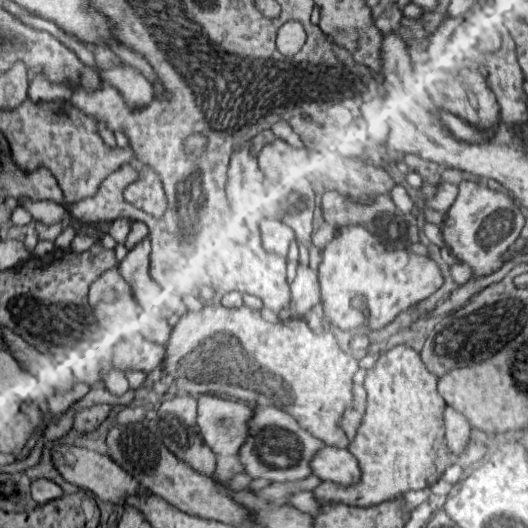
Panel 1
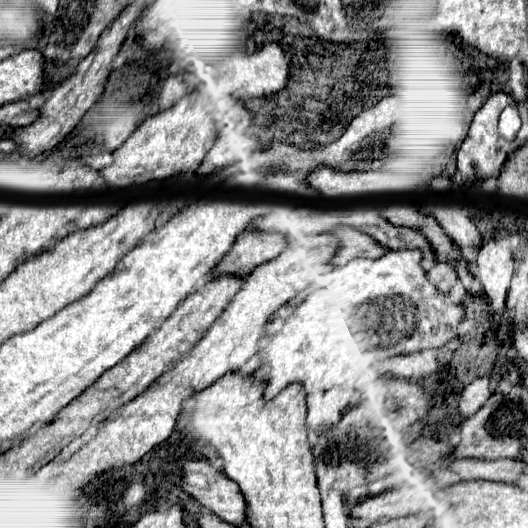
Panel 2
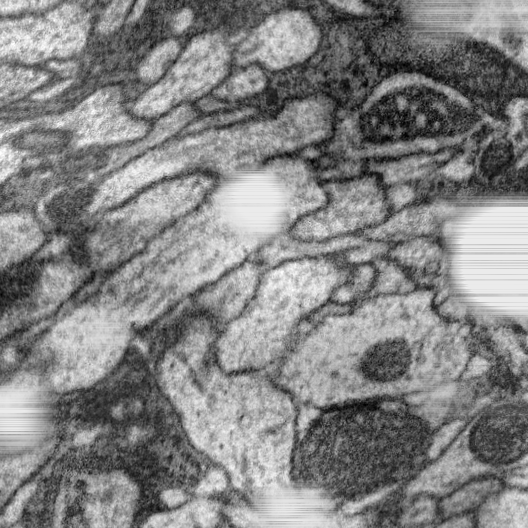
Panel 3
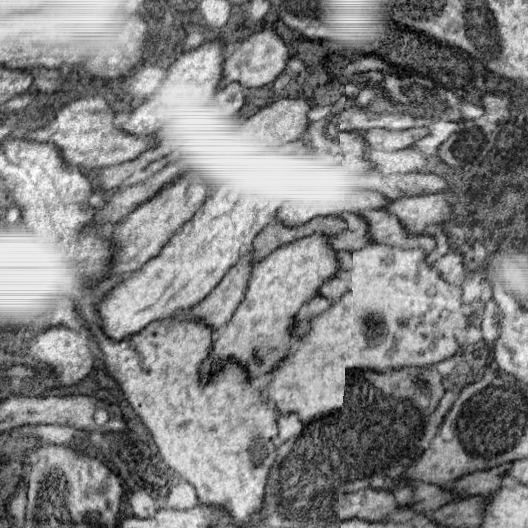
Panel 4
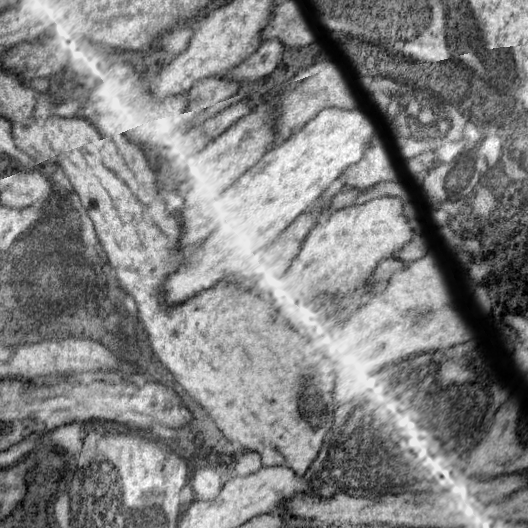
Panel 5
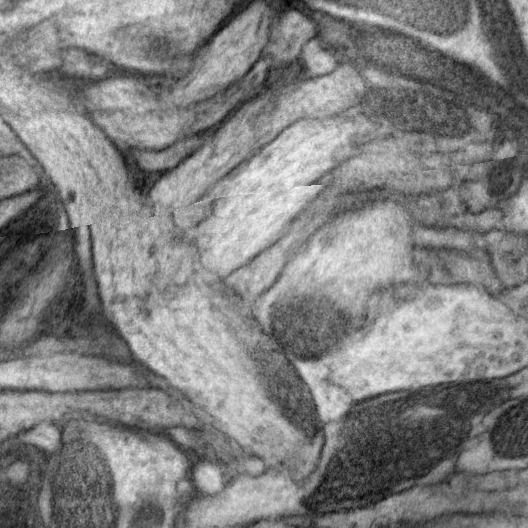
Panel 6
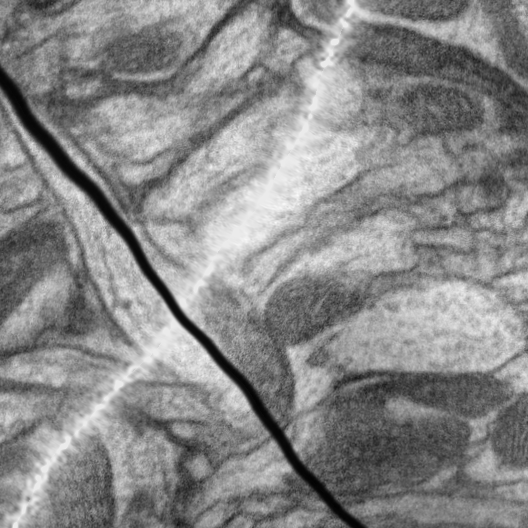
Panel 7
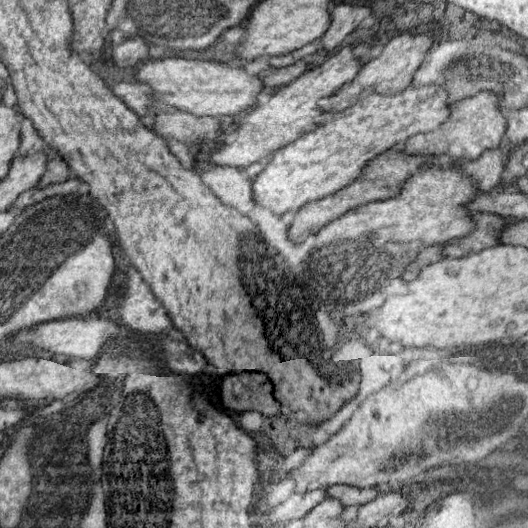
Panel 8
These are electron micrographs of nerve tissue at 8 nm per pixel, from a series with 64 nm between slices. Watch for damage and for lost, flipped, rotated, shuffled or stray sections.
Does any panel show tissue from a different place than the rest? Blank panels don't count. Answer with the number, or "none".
1

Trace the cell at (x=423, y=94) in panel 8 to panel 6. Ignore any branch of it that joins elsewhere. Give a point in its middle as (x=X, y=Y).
(x=261, y=201)

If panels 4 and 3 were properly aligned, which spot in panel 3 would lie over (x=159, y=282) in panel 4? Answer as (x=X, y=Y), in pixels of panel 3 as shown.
(x=175, y=253)

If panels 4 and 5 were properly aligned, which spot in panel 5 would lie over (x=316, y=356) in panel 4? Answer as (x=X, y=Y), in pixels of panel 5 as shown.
(x=374, y=316)

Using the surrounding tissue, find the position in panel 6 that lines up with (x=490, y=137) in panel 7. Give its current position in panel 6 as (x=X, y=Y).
(x=482, y=145)

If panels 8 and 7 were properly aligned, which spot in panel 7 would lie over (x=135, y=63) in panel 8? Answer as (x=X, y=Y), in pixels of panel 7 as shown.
(x=96, y=101)

